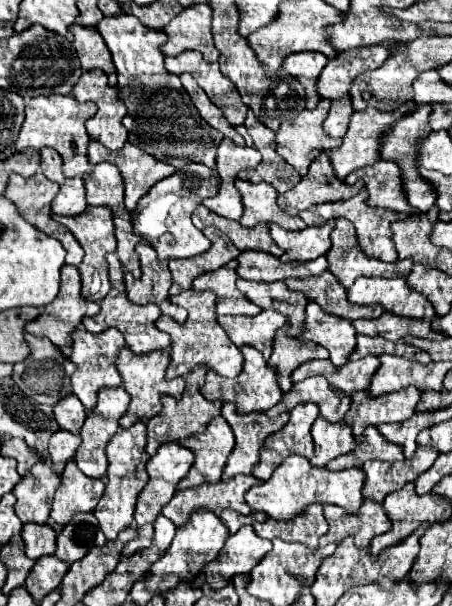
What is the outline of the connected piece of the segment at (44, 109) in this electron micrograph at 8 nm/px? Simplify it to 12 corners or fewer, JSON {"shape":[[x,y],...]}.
{"shape":[[37,96],[25,108],[17,150],[45,146],[67,178],[91,172],[85,120],[93,102]]}

